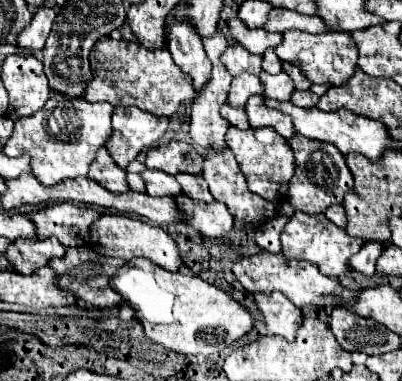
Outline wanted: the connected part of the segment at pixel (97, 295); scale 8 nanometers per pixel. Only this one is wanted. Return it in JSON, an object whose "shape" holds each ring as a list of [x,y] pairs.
{"shape":[[[80,246],[80,248],[68,248],[66,254],[62,258],[54,258],[50,262],[50,268],[54,268],[60,274],[58,284],[64,290],[72,290],[72,294],[76,294],[80,300],[84,300],[86,304],[94,306],[94,308],[116,308],[120,304],[124,304],[124,300],[120,298],[120,294],[116,294],[110,288],[110,278],[114,276],[114,272],[118,272],[118,268],[122,268],[126,262],[120,258],[106,258],[96,254],[92,248]]]}

